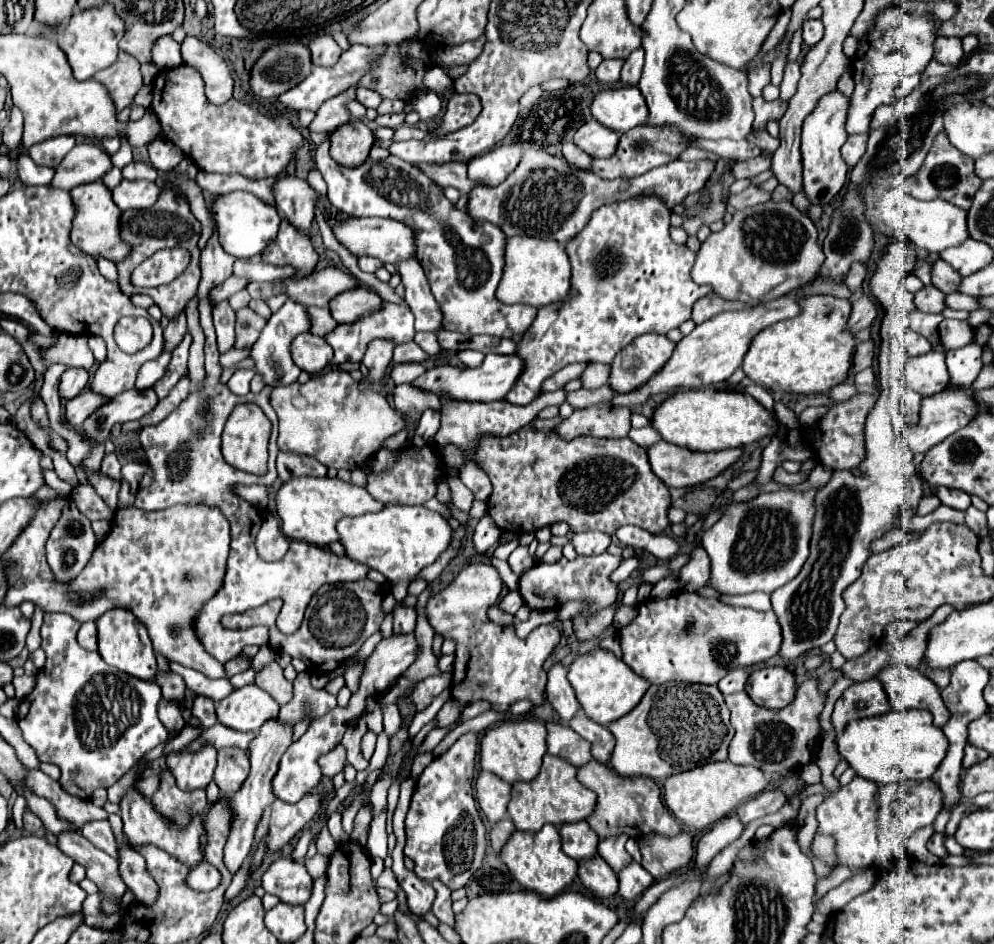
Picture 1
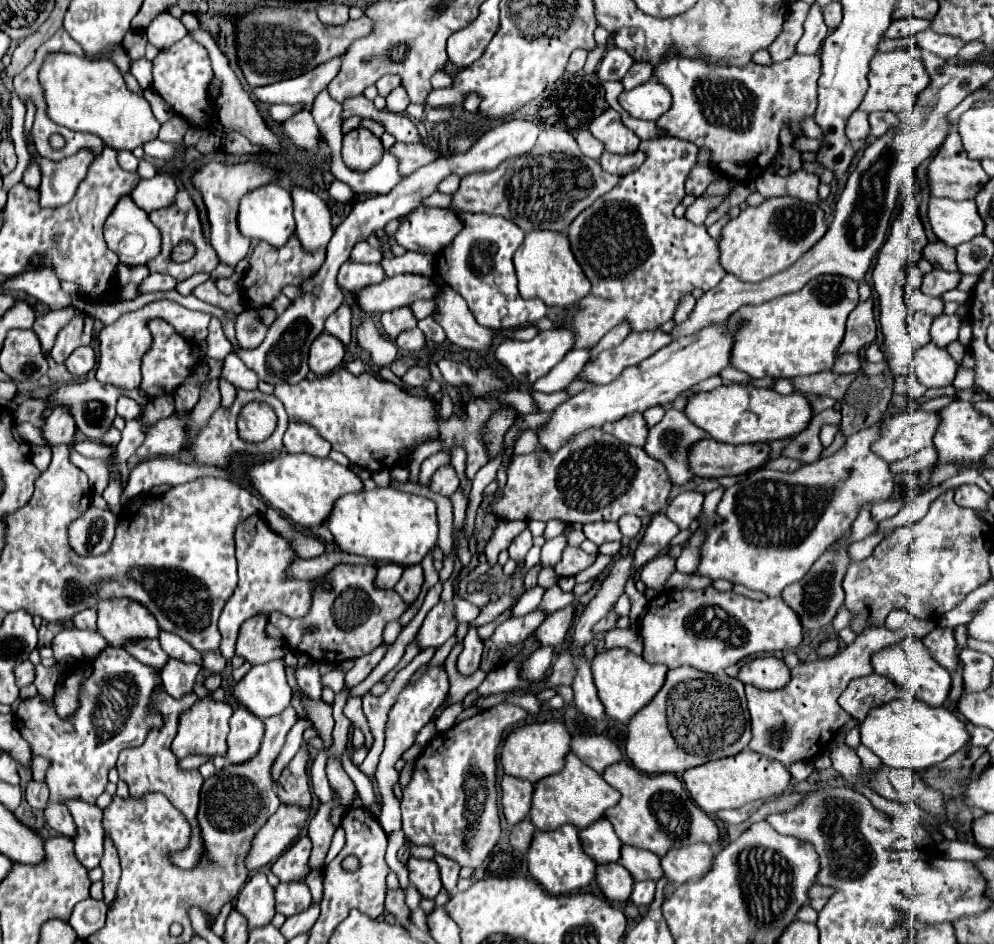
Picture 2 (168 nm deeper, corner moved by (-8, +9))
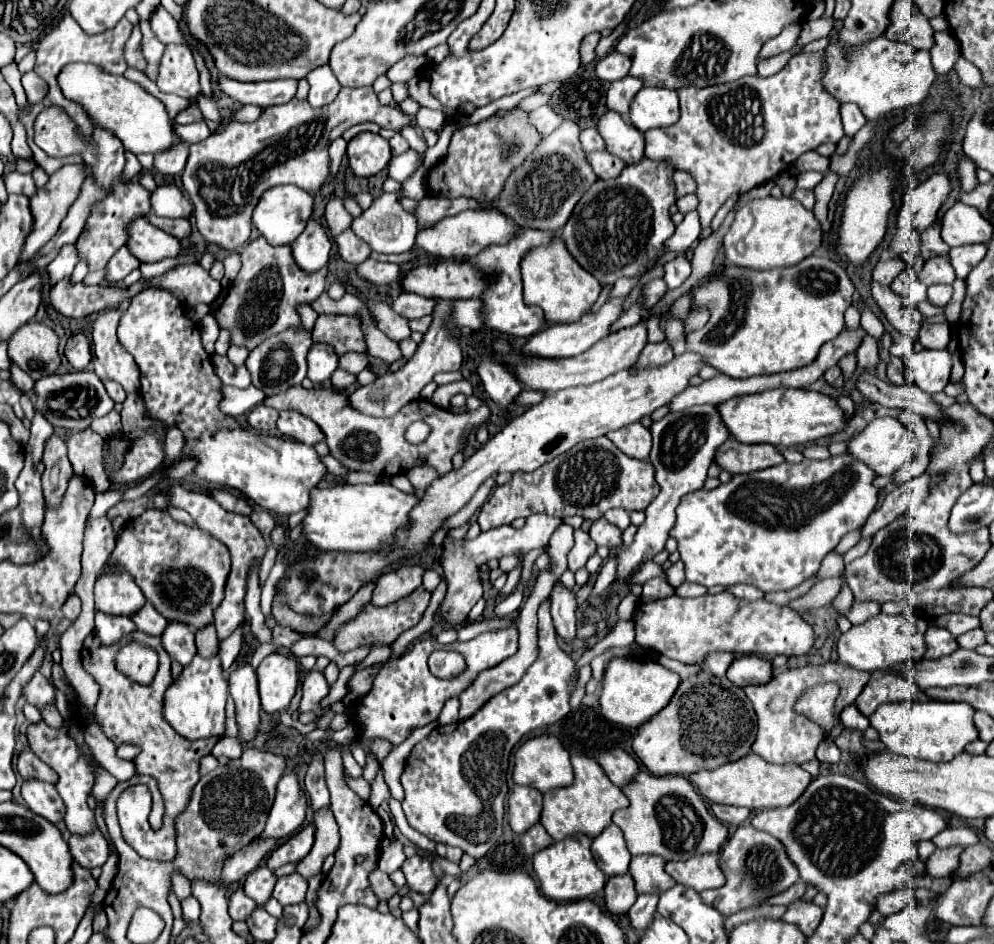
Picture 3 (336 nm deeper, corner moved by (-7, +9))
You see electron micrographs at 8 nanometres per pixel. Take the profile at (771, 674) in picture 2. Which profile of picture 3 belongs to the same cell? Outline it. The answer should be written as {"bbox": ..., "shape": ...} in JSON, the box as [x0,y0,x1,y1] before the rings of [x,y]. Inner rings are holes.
{"bbox":[727,656,773,686],"shape":[[[743,656],[729,666],[727,678],[737,686],[761,686],[773,680],[773,664],[767,658]]]}

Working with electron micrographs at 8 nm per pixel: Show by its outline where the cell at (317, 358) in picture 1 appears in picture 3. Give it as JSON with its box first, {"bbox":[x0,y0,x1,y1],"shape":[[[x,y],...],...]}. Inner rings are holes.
{"bbox":[307,344,339,384],"shape":[[[313,344],[307,356],[307,364],[309,364],[309,372],[307,372],[309,380],[313,384],[323,384],[337,370],[339,356],[329,344]]]}

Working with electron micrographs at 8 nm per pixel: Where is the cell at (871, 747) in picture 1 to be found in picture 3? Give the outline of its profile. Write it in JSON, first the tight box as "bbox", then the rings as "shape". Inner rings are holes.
{"bbox":[869,702,977,762],"shape":[[[891,702],[881,704],[869,720],[889,752],[905,758],[947,762],[961,754],[965,746],[977,738],[973,714],[973,708],[961,702]]]}

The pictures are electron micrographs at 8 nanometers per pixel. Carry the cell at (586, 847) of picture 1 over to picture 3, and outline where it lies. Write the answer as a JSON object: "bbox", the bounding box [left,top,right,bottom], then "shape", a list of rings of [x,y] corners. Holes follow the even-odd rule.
{"bbox":[591,824,631,876],"shape":[[[609,824],[599,836],[593,838],[591,852],[593,852],[595,860],[599,862],[597,866],[601,868],[601,872],[605,876],[627,874],[629,872],[631,854],[625,846],[623,832],[615,824]]]}

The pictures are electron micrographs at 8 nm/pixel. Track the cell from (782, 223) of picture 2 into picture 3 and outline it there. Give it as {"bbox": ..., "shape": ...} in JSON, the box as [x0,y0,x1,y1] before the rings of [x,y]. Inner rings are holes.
{"bbox":[723,196,823,270],"shape":[[[767,196],[767,198],[747,202],[743,208],[737,210],[729,232],[723,236],[727,262],[737,268],[749,268],[749,270],[773,270],[773,268],[795,266],[801,260],[805,260],[807,256],[811,256],[821,246],[821,242],[823,242],[823,230],[821,230],[821,224],[817,222],[817,218],[813,216],[813,212],[803,208],[801,202],[797,202],[795,198],[789,198],[789,196],[783,196],[783,198]]]}

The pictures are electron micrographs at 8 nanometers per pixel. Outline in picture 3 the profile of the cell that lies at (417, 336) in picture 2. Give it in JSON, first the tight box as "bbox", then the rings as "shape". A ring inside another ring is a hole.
{"bbox":[371,302,411,342],"shape":[[[373,302],[371,304],[371,310],[377,318],[377,326],[383,334],[387,334],[391,340],[395,342],[401,342],[401,340],[407,340],[411,338],[411,328],[409,328],[409,322],[403,318],[403,316],[397,316],[391,306],[383,304],[383,302]]]}

